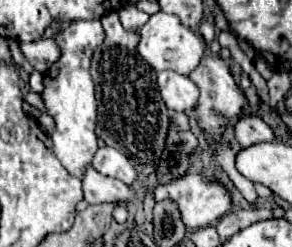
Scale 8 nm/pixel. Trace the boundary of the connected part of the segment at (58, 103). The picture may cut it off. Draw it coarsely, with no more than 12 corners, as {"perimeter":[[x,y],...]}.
{"perimeter":[[99,20],[55,36],[61,58],[43,76],[59,162],[83,176],[99,148],[89,74]]}

